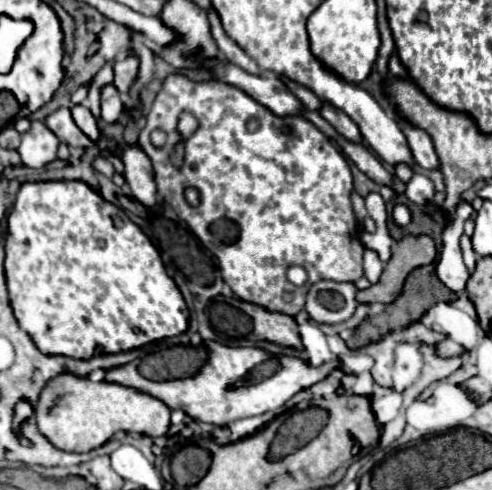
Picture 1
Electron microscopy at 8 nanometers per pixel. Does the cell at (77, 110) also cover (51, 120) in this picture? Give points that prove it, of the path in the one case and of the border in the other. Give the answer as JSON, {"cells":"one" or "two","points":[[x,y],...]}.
{"cells":"two","points":[[70,107],[72,117],[74,118],[76,125],[78,125],[78,127],[86,135],[88,135],[88,137],[90,137],[92,141],[95,142]]}

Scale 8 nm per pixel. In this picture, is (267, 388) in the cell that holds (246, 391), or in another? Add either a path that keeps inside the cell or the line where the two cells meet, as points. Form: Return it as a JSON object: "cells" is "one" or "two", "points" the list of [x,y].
{"cells":"one","points":[[255,397]]}

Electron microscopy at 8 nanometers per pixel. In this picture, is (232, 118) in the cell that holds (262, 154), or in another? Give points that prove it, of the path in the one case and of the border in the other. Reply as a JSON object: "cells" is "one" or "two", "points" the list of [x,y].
{"cells":"one","points":[[247,142]]}

